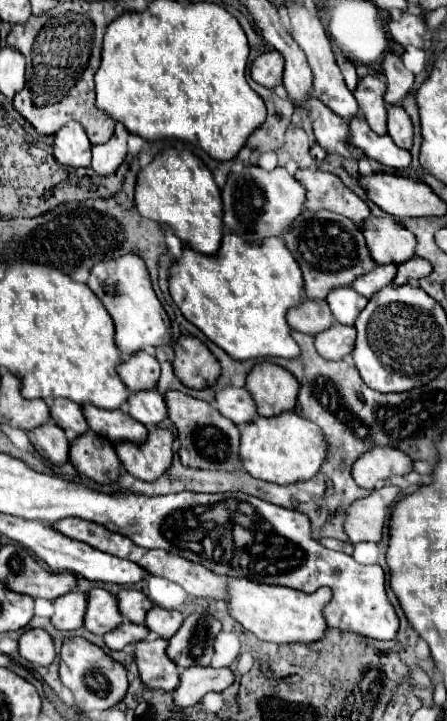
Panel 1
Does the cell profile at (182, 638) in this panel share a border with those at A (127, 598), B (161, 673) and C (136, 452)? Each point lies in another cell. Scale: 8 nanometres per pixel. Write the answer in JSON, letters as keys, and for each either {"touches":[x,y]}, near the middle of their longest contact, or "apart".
{"A":"apart","B":{"touches":[169,657]},"C":"apart"}

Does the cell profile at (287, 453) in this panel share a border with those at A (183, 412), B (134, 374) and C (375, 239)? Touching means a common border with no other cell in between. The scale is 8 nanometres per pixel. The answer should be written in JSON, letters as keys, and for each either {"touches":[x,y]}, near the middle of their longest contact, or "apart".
{"A":{"touches":[239,450]},"B":"apart","C":"apart"}

